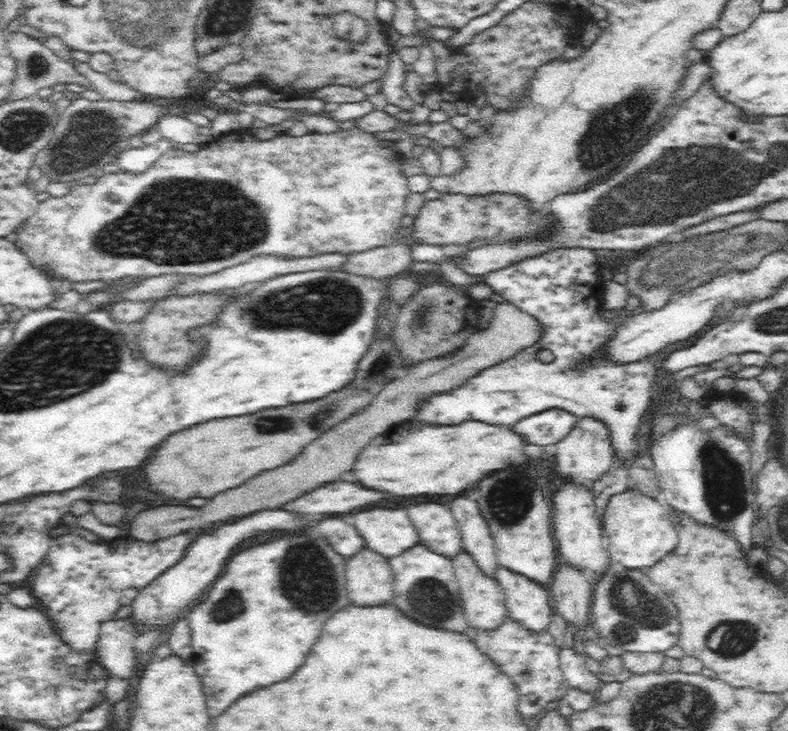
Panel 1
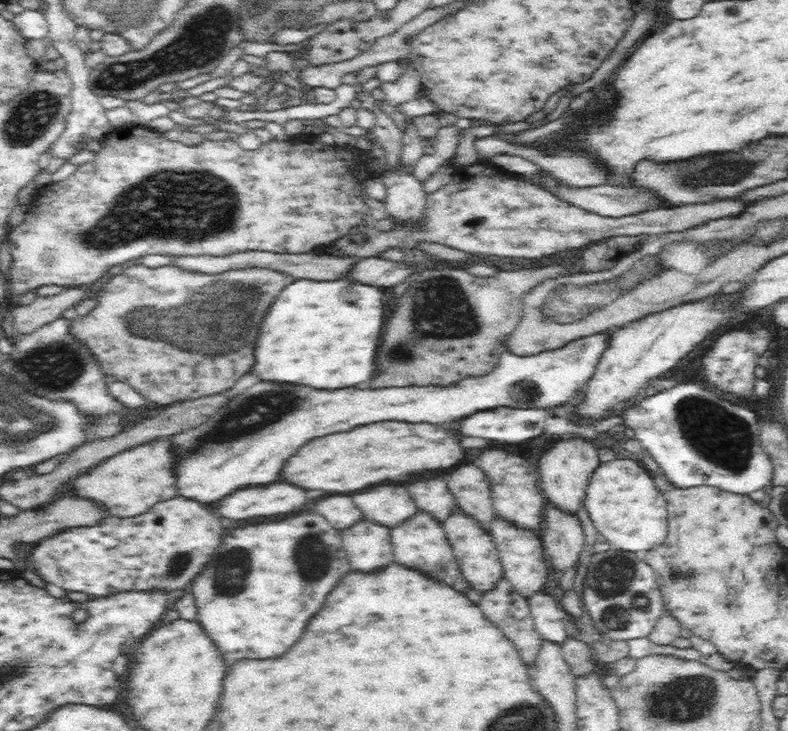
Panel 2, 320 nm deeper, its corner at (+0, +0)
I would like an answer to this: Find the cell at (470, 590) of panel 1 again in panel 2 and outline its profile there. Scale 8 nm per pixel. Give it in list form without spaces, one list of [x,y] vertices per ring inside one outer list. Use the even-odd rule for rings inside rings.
[[[461,511],[452,514],[447,522],[443,523],[443,529],[448,543],[452,547],[461,576],[469,583],[470,588],[476,592],[485,593],[494,590],[496,584],[503,578],[503,570],[491,534],[481,530],[475,520],[465,516]]]

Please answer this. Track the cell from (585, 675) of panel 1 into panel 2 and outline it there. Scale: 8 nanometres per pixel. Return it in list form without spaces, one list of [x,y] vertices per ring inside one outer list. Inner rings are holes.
[[[546,592],[534,594],[527,600],[538,634],[543,640],[562,648],[569,636],[566,626],[564,626],[566,613],[559,606],[557,600]]]

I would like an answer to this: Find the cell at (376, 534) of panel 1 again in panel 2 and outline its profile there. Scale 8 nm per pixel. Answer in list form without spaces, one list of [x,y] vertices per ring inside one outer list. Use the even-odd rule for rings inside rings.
[[[376,486],[364,494],[354,494],[352,500],[365,520],[388,529],[411,520],[418,512],[408,491],[400,486]]]

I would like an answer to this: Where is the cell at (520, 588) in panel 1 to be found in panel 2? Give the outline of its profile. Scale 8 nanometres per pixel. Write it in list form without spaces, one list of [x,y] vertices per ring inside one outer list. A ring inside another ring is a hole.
[[[494,517],[491,530],[492,541],[497,548],[497,556],[500,559],[503,570],[503,578],[513,586],[524,599],[532,598],[534,594],[546,591],[551,574],[548,565],[544,561],[543,545],[540,536],[529,530],[515,528],[511,522]]]

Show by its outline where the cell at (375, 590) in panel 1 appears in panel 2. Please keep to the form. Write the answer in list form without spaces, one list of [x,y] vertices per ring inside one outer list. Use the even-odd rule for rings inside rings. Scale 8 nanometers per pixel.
[[[360,520],[350,526],[348,530],[341,531],[343,549],[346,551],[347,559],[351,570],[361,574],[375,574],[392,566],[395,560],[393,557],[393,548],[390,541],[390,531],[375,522]]]

